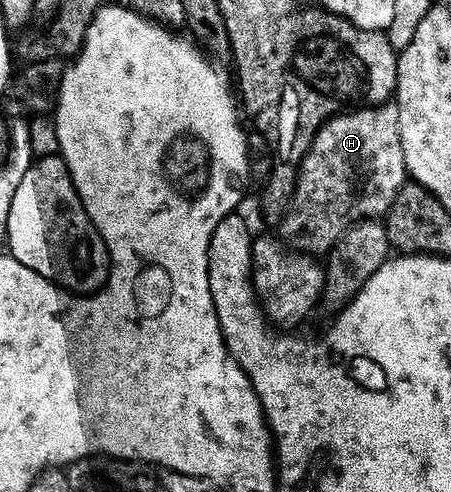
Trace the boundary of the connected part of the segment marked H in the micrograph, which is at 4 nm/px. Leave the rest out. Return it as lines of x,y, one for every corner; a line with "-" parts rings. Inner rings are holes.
388,100
378,106
363,104
348,110
351,110
348,114
340,112
328,118
313,136
306,156
297,164
291,207
277,226
278,233
289,240
294,249
312,256
326,255
335,241
355,222
375,220
386,215
397,192
409,178
401,148
399,107
394,101

